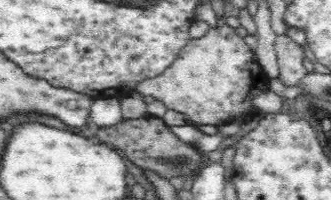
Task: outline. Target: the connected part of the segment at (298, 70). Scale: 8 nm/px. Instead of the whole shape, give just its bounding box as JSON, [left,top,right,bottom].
[274,34,307,86]

